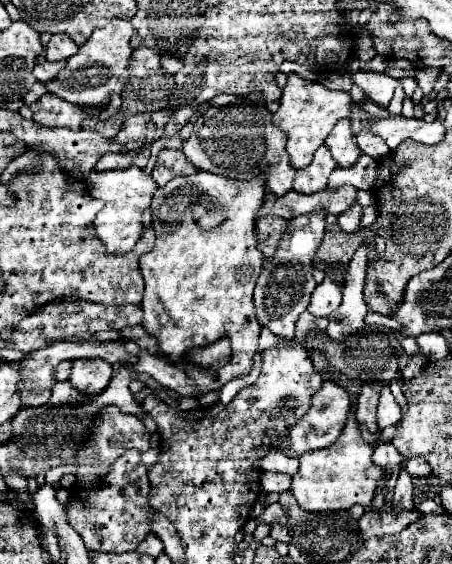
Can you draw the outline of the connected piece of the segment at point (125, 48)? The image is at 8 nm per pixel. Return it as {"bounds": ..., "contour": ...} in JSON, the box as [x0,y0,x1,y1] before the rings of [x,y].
{"bounds":[45,19,133,107],"contour":[[[113,19],[103,29],[95,29],[91,39],[79,47],[77,55],[67,59],[65,69],[45,83],[47,91],[81,107],[107,107],[111,93],[121,93],[129,81],[128,67],[133,53],[129,43],[131,35],[133,27],[123,19]]]}

